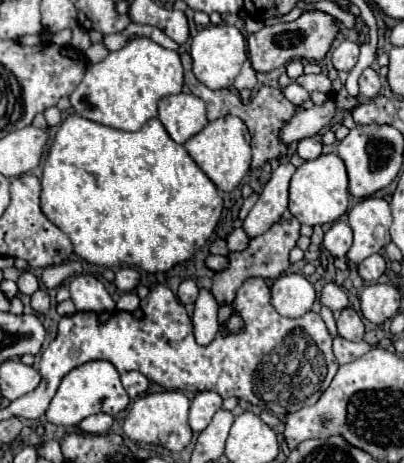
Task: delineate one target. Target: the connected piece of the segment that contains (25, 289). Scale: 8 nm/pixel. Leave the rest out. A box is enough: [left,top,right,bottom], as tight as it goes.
[18,271,40,295]

